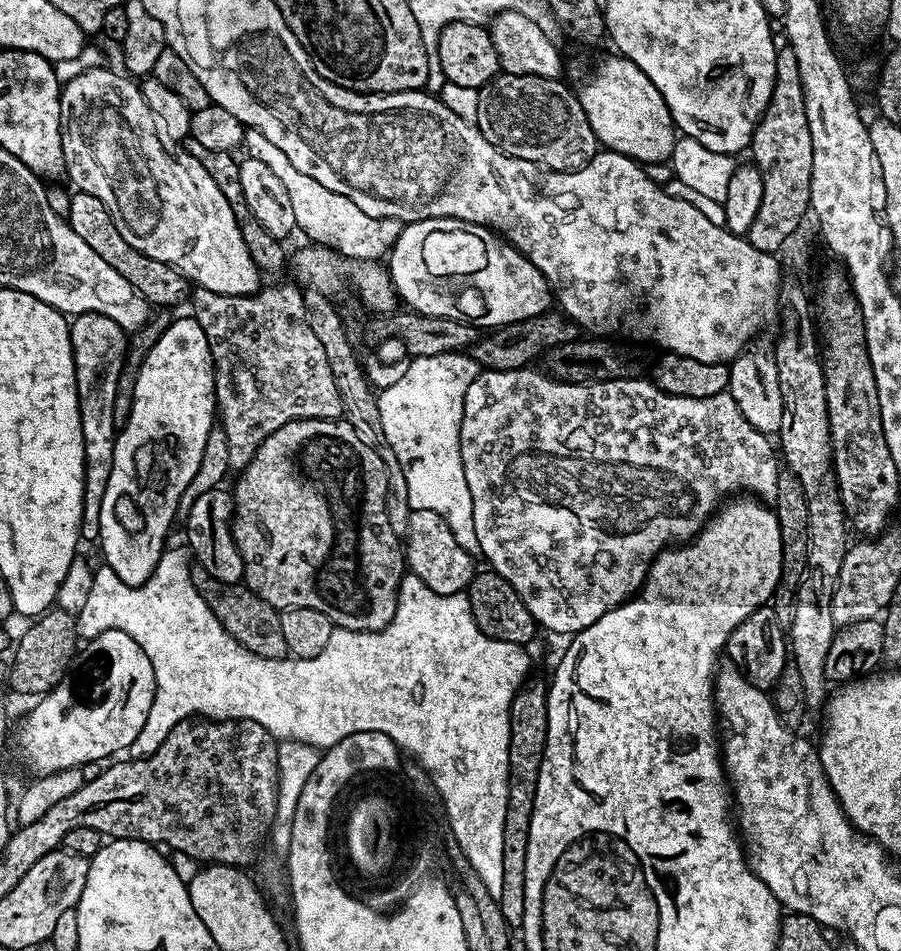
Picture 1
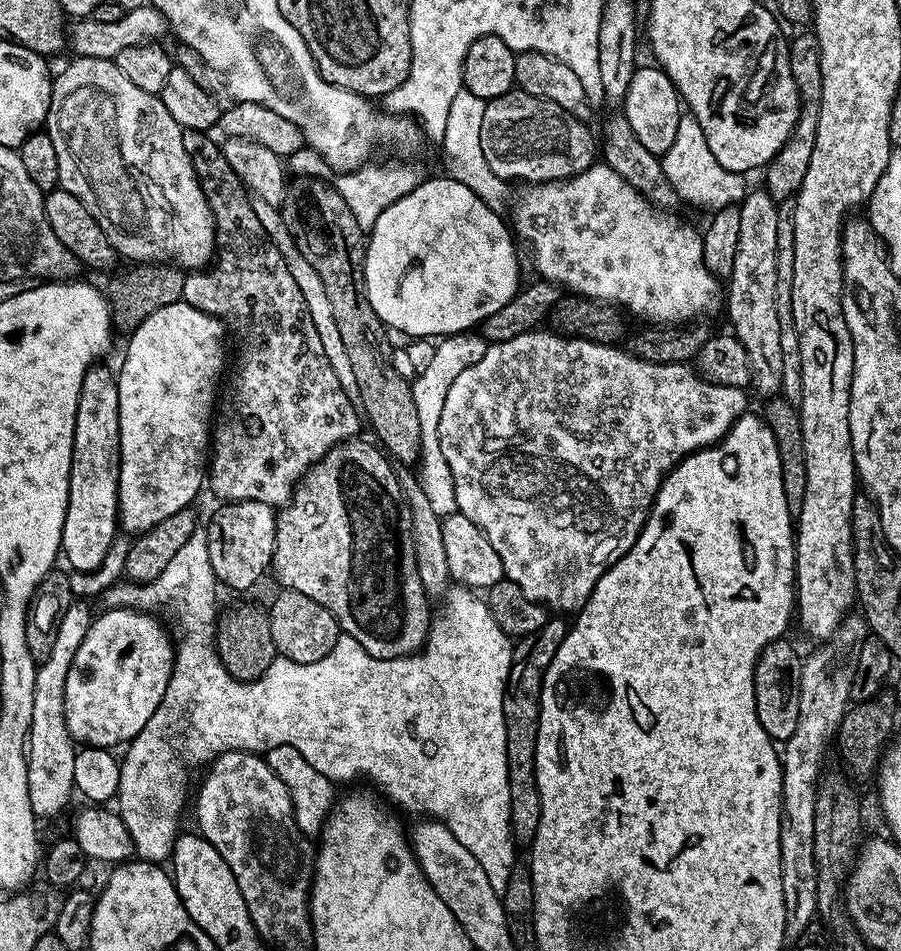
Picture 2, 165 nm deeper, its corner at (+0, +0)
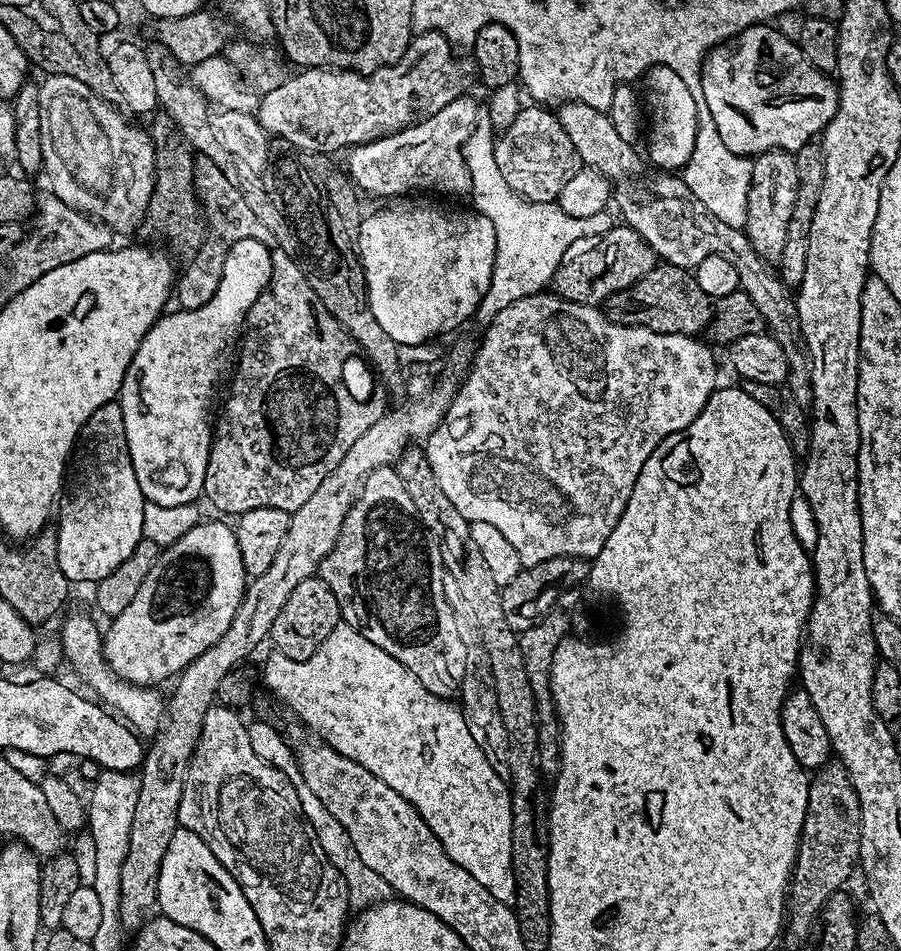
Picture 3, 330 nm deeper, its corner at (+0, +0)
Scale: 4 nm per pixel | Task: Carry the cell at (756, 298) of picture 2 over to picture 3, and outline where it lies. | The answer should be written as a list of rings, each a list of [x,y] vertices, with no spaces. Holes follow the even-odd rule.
[[[780,149],[761,152],[753,159],[751,188],[747,195],[744,231],[755,252],[770,264],[779,263],[789,233],[790,216],[797,198],[798,172],[795,155]]]

